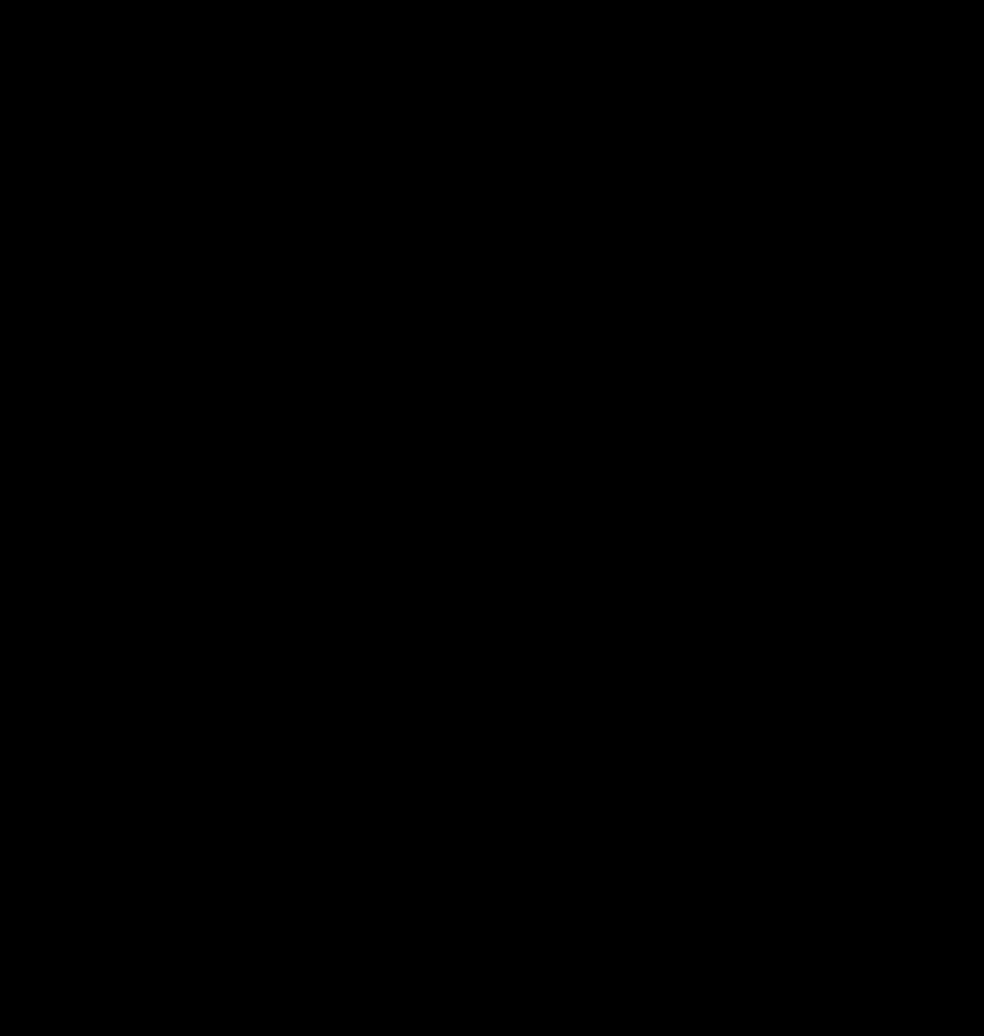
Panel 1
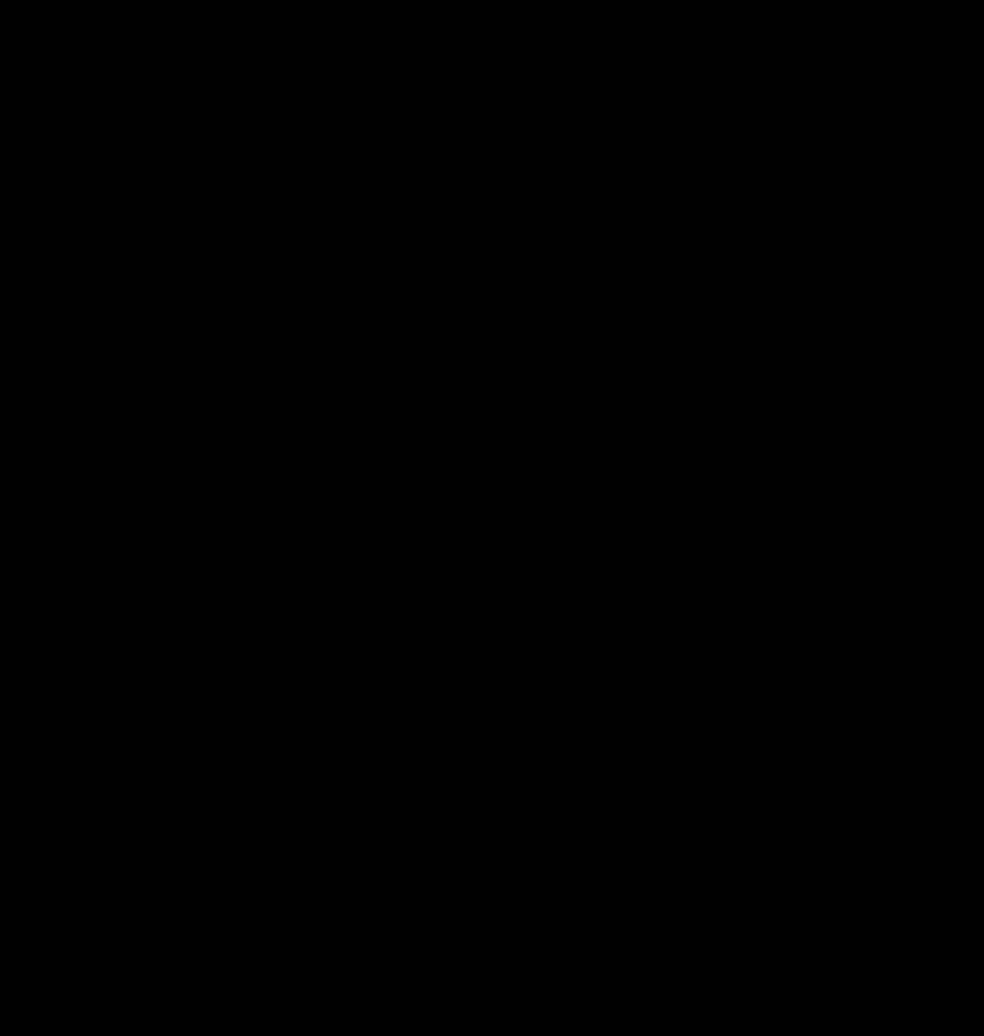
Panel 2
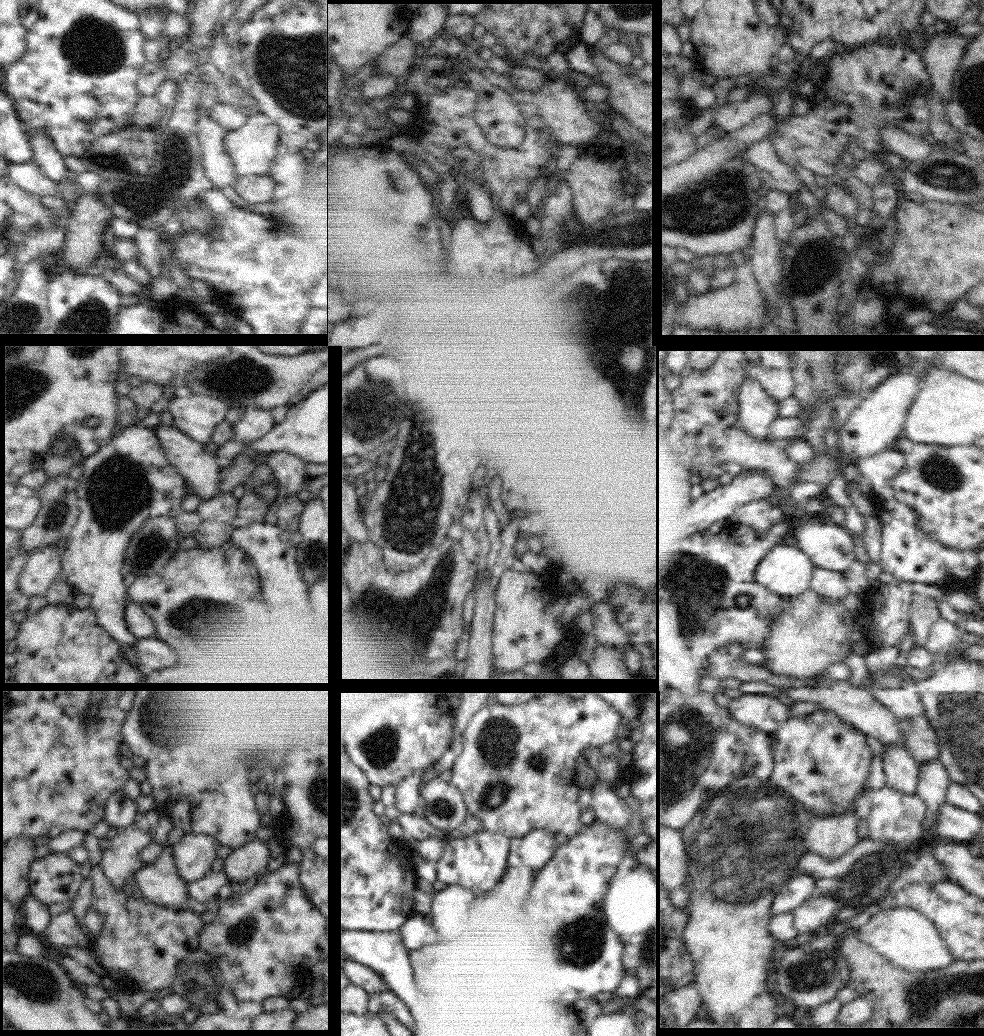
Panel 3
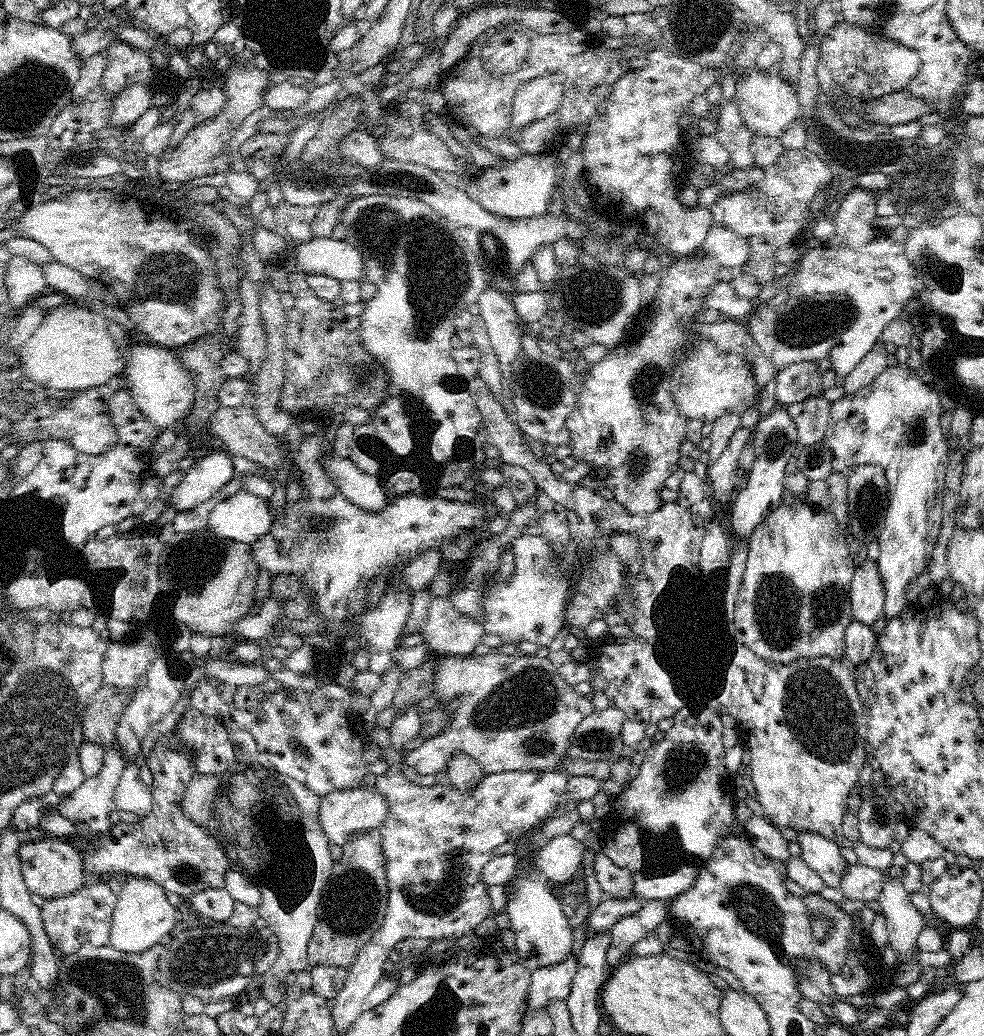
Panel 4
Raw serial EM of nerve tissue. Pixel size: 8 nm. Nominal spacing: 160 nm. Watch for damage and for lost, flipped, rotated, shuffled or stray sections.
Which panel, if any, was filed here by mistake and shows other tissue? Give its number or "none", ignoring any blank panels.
none

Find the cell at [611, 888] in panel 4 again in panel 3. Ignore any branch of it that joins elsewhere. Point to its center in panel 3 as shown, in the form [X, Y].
[415, 932]

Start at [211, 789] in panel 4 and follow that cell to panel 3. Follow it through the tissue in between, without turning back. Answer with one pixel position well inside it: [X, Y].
[833, 835]

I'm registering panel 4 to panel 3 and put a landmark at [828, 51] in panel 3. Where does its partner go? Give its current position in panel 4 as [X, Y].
[184, 41]

